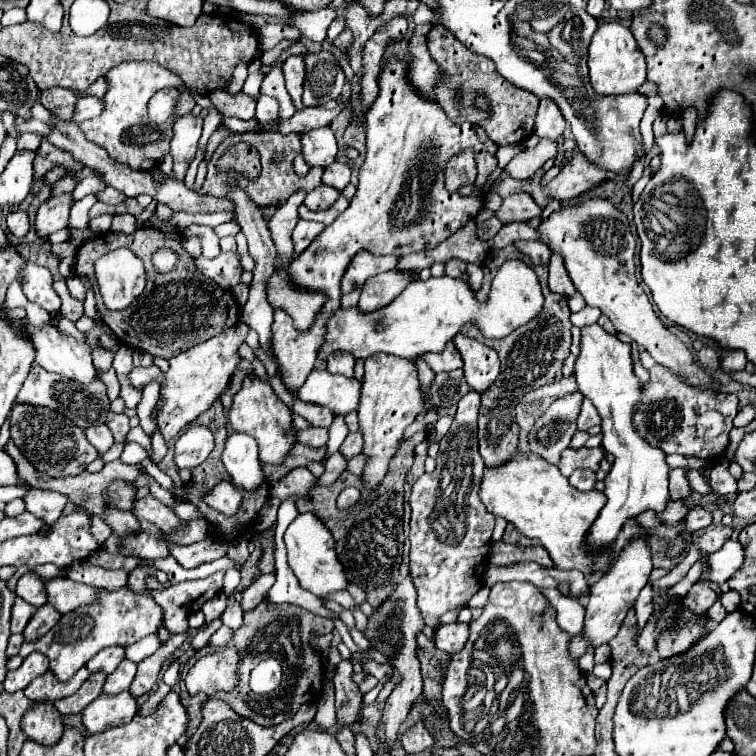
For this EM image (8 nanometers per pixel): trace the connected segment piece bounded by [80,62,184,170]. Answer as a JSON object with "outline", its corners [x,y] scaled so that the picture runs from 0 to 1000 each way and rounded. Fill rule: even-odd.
{"outline":[[[164,82],[159,87],[151,87],[138,101],[143,108],[143,119],[135,127],[138,146],[132,153],[111,159],[106,164],[106,172],[111,175],[114,185],[135,193],[143,206],[153,214],[169,217],[175,225],[204,225],[214,214],[217,204],[225,198],[225,183],[228,183],[228,159],[220,159],[217,164],[204,164],[196,156],[196,132],[204,127],[214,111],[225,114],[243,114],[235,98],[228,98],[217,93],[214,87],[204,82]]]}

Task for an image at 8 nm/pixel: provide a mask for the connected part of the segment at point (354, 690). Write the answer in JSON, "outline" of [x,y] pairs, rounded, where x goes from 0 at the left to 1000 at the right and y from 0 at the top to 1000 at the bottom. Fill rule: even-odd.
{"outline":[[[450,876],[444,881],[442,894],[443,937],[447,942],[447,958],[468,958],[476,950],[476,934],[479,934],[479,918],[474,907],[466,899],[466,878]]]}

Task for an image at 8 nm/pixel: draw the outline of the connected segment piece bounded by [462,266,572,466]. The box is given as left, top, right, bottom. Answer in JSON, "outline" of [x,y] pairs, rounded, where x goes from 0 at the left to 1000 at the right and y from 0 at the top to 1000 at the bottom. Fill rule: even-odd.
{"outline":[[[717,352],[705,353],[709,360],[717,389],[720,389],[720,407],[717,413],[698,429],[683,434],[677,442],[672,442],[664,450],[646,450],[638,447],[635,437],[619,426],[614,431],[614,442],[622,447],[635,450],[638,455],[653,460],[661,471],[661,505],[656,511],[648,511],[638,521],[638,537],[635,537],[635,553],[632,553],[632,585],[635,585],[635,601],[643,611],[643,616],[661,616],[675,606],[677,598],[685,595],[685,558],[680,553],[680,540],[688,532],[688,526],[709,516],[714,511],[730,508],[738,497],[743,497],[743,479],[754,468],[754,410],[749,392],[733,389],[725,380],[725,356]]]}

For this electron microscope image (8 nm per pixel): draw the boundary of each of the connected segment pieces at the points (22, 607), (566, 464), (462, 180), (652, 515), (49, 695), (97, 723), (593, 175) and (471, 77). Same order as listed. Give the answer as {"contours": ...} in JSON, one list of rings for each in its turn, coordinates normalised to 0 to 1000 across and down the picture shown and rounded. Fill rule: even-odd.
{"contours":[[[[29,791],[19,794],[16,802],[16,820],[13,820],[13,836],[16,839],[26,839],[32,833],[32,828],[37,825],[37,820],[42,817],[42,812],[48,810],[48,804],[37,796],[32,796]]],[[[749,593],[743,601],[741,601],[741,611],[735,614],[741,627],[746,627],[749,632],[762,622],[762,619],[778,619],[783,624],[791,624],[791,614],[794,614],[794,606],[799,603],[799,595],[796,593],[767,593],[767,595],[754,595]]],[[[624,197],[598,208],[585,222],[593,251],[603,254],[611,246],[627,243],[630,238],[630,214]]],[[[857,675],[854,680],[847,680],[847,683],[841,685],[841,693],[844,693],[847,698],[854,698],[854,701],[862,701],[862,698],[873,696],[873,690],[868,688],[868,677],[862,677],[862,675]]],[[[108,884],[90,902],[79,902],[77,897],[69,894],[69,889],[61,889],[61,892],[50,894],[48,899],[42,899],[42,905],[37,905],[32,918],[34,918],[37,926],[45,926],[45,929],[61,929],[61,926],[69,929],[69,926],[77,926],[77,923],[95,921],[111,905],[111,899],[116,894],[119,894],[116,886]]],[[[161,915],[153,921],[132,918],[119,934],[108,942],[108,960],[116,971],[130,971],[151,960],[164,960],[180,944],[180,926],[172,915]]],[[[762,201],[762,204],[757,206],[757,212],[749,214],[749,220],[743,222],[743,228],[741,228],[730,241],[725,241],[722,246],[717,246],[717,233],[720,233],[720,225],[717,225],[717,222],[714,222],[701,238],[680,238],[680,235],[672,233],[669,228],[664,228],[664,238],[659,238],[659,257],[661,257],[661,259],[675,259],[675,257],[683,257],[683,254],[696,254],[696,257],[701,257],[704,265],[720,278],[722,270],[725,270],[725,265],[738,265],[741,270],[746,270],[746,267],[754,267],[754,265],[770,259],[772,254],[788,249],[791,243],[807,238],[807,233],[804,233],[799,225],[783,220],[767,201]]],[[[582,32],[569,40],[566,63],[569,63],[569,74],[574,77],[574,82],[590,98],[574,122],[577,122],[579,138],[587,143],[587,148],[593,151],[593,156],[598,161],[638,164],[646,175],[646,183],[659,193],[685,190],[685,188],[704,180],[706,156],[709,156],[709,146],[712,146],[712,135],[714,135],[709,130],[709,124],[704,124],[698,119],[688,119],[688,116],[677,114],[672,106],[661,103],[651,79],[646,79],[643,74],[622,69],[595,40],[590,40]],[[632,122],[640,122],[643,130],[648,132],[651,153],[643,153],[640,148],[624,143],[624,135],[627,135]],[[603,127],[608,127],[608,135],[603,135]]]]}

